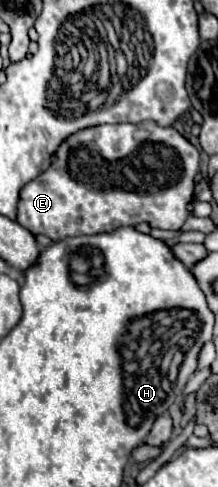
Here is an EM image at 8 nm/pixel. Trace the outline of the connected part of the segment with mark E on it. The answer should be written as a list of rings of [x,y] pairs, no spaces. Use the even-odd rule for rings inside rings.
[[[145,122],[141,126],[135,124],[103,124],[97,128],[87,128],[81,130],[77,134],[73,134],[71,138],[67,138],[59,150],[57,150],[57,160],[55,164],[45,170],[41,176],[37,176],[35,180],[31,180],[29,184],[23,186],[21,190],[21,200],[19,200],[19,212],[17,212],[17,222],[27,228],[31,234],[43,234],[51,240],[61,240],[65,236],[83,236],[83,234],[101,234],[101,232],[113,232],[121,226],[137,226],[139,222],[149,222],[153,228],[163,228],[163,230],[177,230],[185,224],[187,216],[189,216],[189,200],[193,196],[193,186],[195,186],[195,174],[199,172],[199,152],[197,148],[185,140],[175,128],[167,126],[161,128],[153,122]]]

